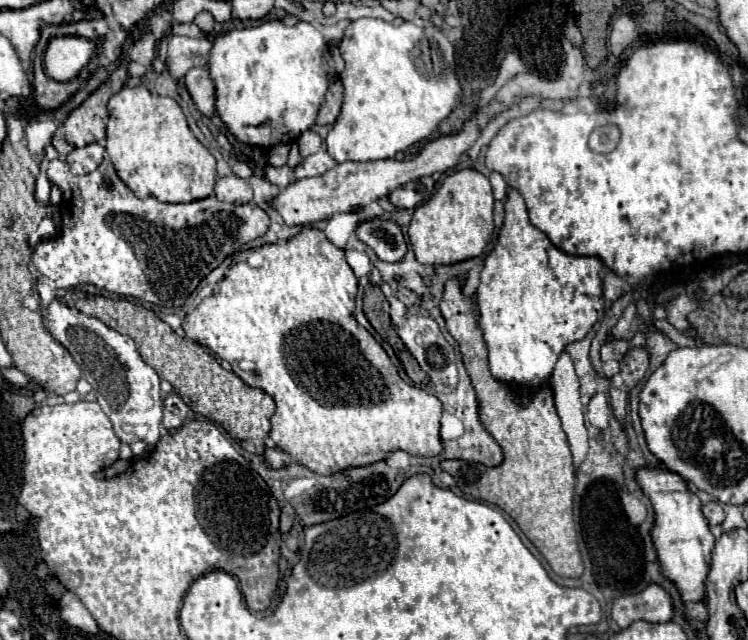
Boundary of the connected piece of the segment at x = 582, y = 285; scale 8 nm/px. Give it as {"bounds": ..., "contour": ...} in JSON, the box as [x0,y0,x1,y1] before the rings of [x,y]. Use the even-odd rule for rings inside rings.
{"bounds":[476,189,604,391],"contour":[[[508,189],[504,207],[506,207],[504,225],[498,233],[498,243],[484,261],[476,301],[480,309],[480,327],[484,331],[484,341],[488,345],[492,375],[516,387],[526,385],[528,391],[532,391],[548,383],[548,377],[564,347],[572,341],[584,339],[586,333],[596,323],[596,319],[602,315],[604,297],[602,277],[598,271],[604,267],[604,263],[600,257],[568,255],[556,249],[556,245],[530,223],[526,203],[516,189]]]}

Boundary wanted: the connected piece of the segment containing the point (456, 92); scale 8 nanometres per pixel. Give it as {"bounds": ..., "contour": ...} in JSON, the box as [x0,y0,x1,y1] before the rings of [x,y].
{"bounds":[328,19,460,161],"contour":[[[358,19],[346,29],[340,43],[346,69],[340,75],[344,85],[342,111],[328,133],[328,153],[338,161],[378,161],[390,159],[420,139],[432,135],[442,119],[460,103],[460,83],[456,79],[454,47],[440,29],[418,27],[410,21],[392,25],[382,19]]]}

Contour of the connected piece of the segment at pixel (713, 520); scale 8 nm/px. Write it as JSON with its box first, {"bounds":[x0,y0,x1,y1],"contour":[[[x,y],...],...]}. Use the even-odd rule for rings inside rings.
{"bounds":[702,501,724,525],"contour":[[[718,501],[706,503],[706,505],[702,507],[702,511],[704,511],[706,519],[710,521],[710,525],[718,525],[718,523],[724,521],[724,509],[722,509],[722,505],[720,505]]]}

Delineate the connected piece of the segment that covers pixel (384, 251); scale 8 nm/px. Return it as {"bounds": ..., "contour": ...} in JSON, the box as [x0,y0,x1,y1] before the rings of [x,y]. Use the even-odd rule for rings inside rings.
{"bounds":[356,219,408,263],"contour":[[[392,219],[360,221],[356,227],[356,237],[386,263],[400,263],[408,251],[406,237],[400,225]]]}

